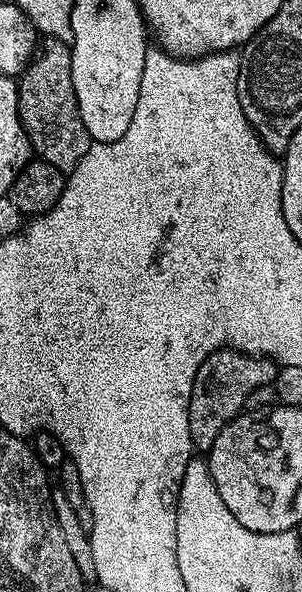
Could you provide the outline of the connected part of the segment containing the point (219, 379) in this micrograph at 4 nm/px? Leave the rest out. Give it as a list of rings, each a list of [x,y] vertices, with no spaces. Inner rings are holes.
[[[238,352],[210,354],[204,360],[195,377],[189,400],[189,436],[196,451],[210,451],[213,440],[217,440],[223,425],[244,409],[243,401],[267,378],[262,365],[264,363],[258,357]]]

